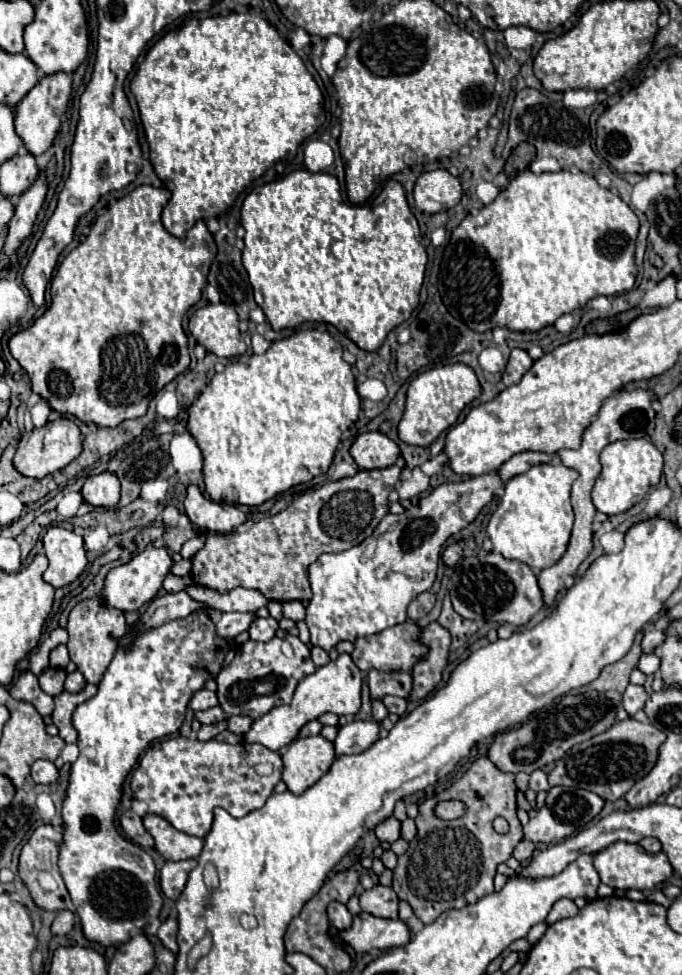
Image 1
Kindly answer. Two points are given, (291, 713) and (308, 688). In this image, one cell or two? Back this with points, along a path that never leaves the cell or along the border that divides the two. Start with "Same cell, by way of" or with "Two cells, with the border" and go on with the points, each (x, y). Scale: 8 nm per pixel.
Same cell, by way of (295, 703)

